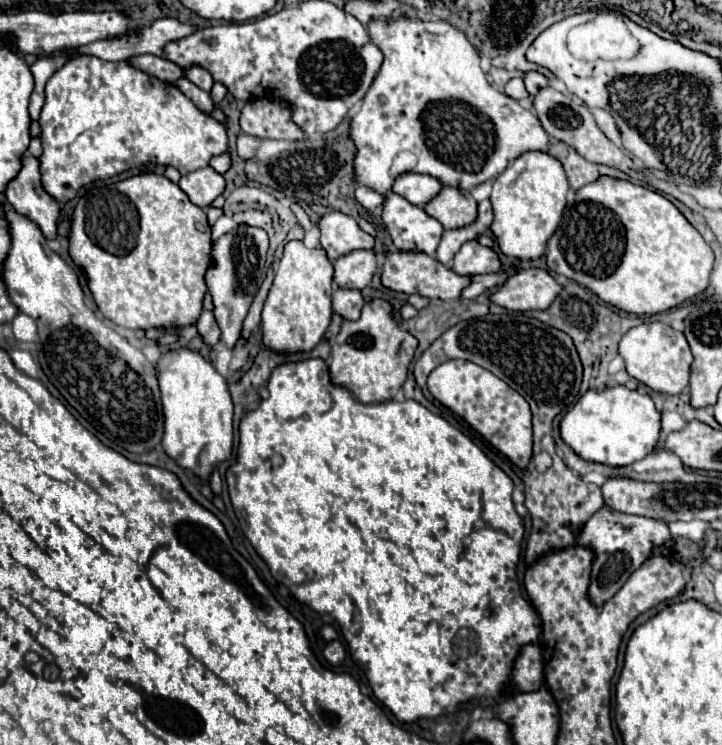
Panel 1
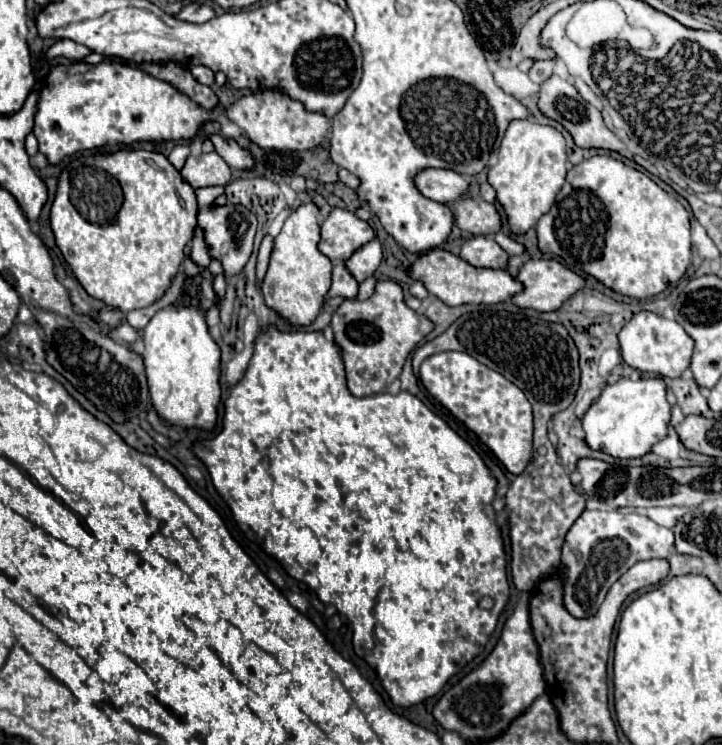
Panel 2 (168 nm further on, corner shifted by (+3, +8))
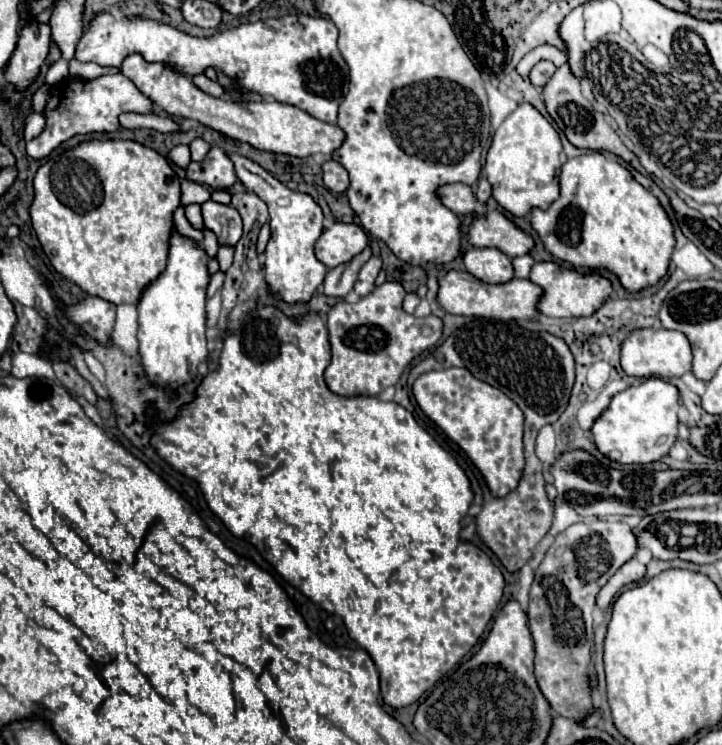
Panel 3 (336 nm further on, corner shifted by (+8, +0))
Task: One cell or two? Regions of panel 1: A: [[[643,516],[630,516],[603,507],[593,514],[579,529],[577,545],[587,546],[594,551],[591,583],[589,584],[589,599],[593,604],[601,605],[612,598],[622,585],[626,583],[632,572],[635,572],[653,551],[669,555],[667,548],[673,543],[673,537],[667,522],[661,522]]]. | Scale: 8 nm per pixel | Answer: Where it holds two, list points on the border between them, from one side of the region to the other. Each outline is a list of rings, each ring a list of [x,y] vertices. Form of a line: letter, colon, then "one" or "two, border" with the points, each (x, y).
A: one

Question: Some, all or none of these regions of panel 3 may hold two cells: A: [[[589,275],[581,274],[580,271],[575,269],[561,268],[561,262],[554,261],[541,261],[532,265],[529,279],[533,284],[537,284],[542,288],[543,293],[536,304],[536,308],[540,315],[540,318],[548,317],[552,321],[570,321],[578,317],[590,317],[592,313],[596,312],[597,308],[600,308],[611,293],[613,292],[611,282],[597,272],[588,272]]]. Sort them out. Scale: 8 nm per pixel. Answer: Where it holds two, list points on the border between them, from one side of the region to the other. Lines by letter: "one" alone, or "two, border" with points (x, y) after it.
A: one

